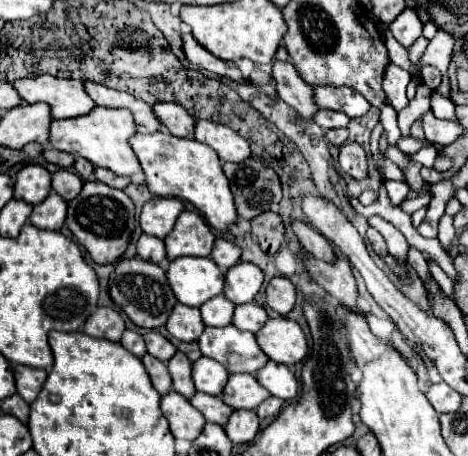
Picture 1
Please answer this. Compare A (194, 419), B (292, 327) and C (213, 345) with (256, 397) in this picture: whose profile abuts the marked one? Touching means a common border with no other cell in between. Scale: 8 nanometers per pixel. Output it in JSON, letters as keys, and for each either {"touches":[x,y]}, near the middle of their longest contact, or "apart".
{"A":"apart","B":"apart","C":{"touches":[243,372]}}

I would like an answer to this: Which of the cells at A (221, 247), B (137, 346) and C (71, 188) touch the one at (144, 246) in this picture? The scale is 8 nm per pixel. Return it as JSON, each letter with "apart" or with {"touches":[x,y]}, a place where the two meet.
{"A":"apart","B":"apart","C":"apart"}

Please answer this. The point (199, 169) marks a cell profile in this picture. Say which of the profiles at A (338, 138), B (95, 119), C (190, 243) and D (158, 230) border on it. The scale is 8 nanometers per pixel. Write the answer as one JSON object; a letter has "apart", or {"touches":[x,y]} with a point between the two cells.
{"A":"apart","B":{"touches":[134,152]},"C":{"touches":[204,218]},"D":{"touches":[169,196]}}

